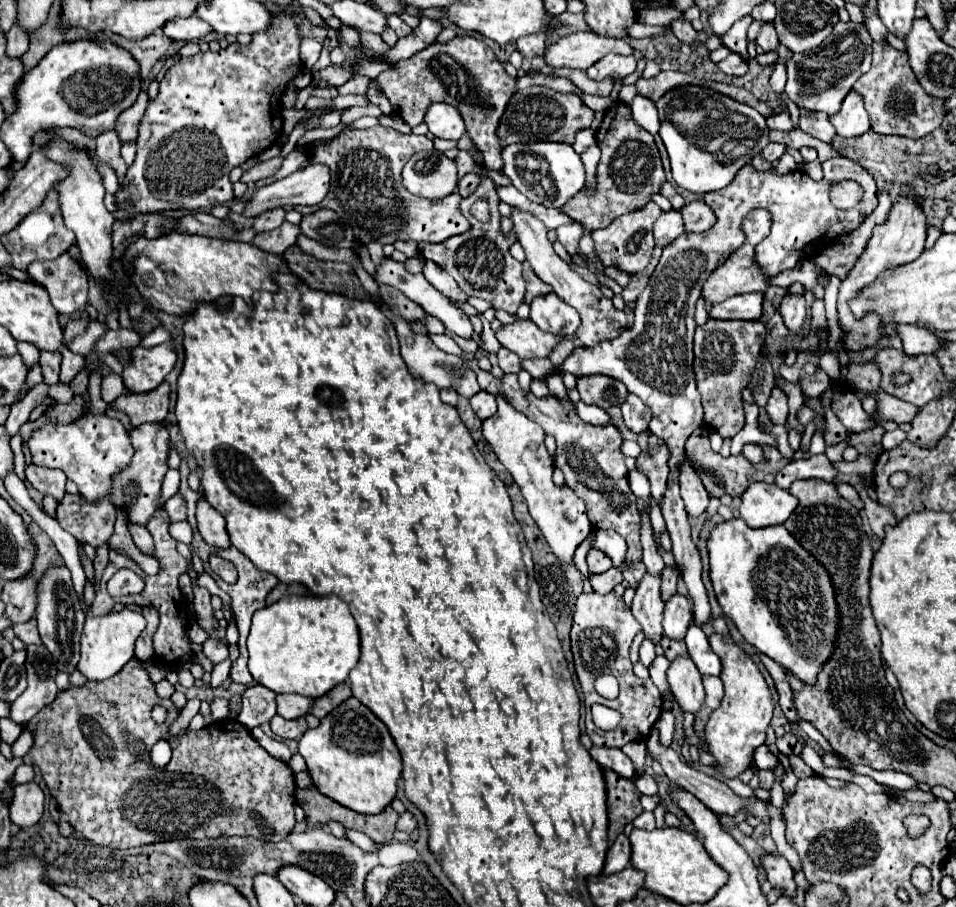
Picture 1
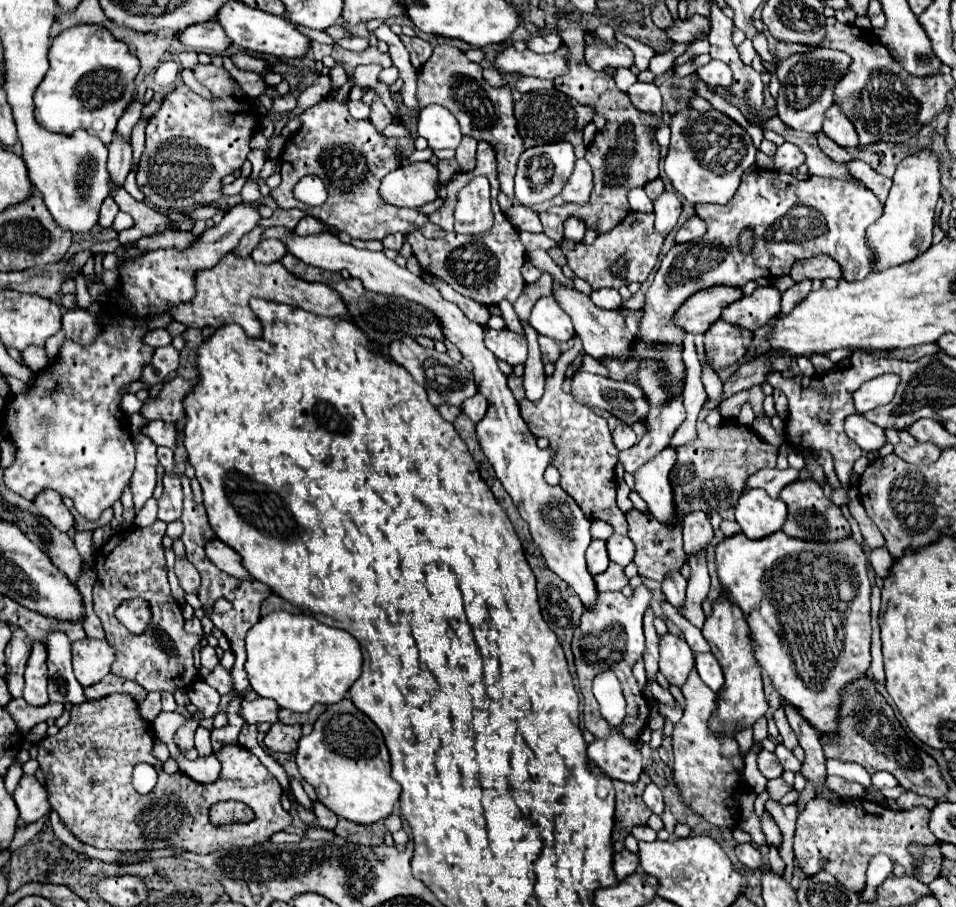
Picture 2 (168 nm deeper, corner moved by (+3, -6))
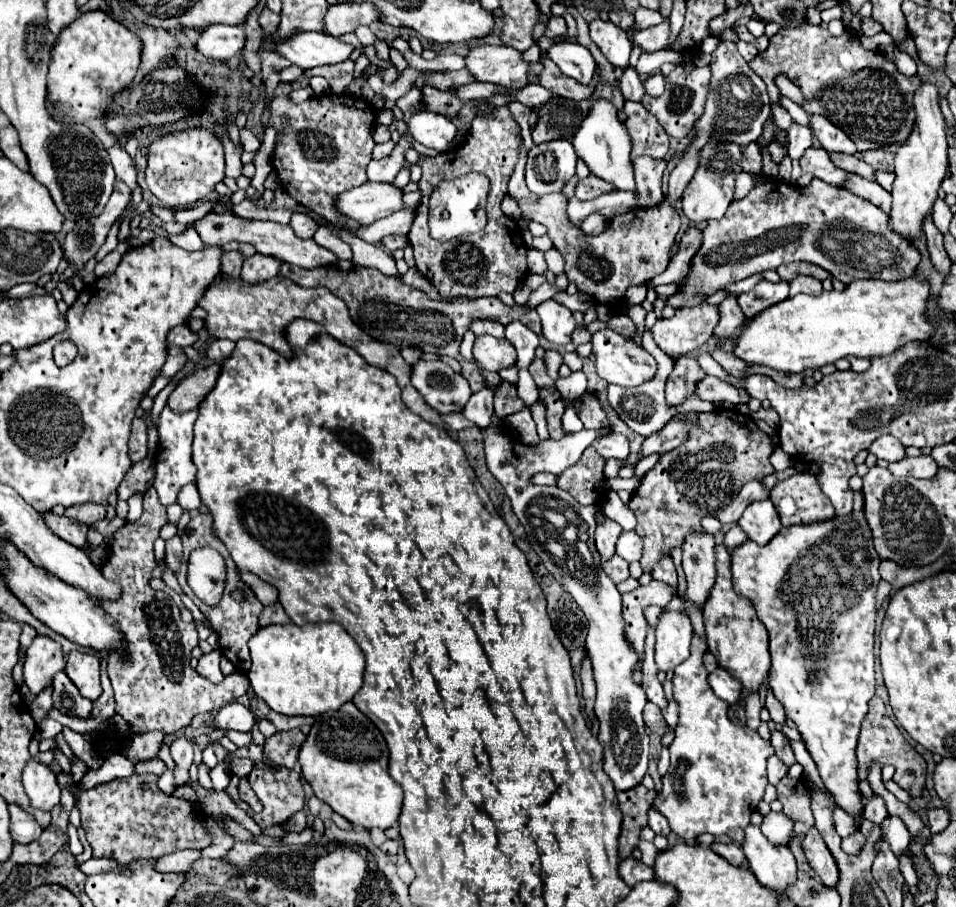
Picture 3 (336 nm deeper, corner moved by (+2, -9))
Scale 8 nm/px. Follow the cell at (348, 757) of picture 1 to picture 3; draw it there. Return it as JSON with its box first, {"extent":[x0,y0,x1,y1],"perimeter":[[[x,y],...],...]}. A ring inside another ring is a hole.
{"extent":[299,703,403,829],"perimeter":[[[353,703],[315,717],[315,723],[299,751],[301,773],[317,799],[327,803],[357,827],[389,829],[401,813],[403,793],[387,771],[389,749],[381,731]]]}

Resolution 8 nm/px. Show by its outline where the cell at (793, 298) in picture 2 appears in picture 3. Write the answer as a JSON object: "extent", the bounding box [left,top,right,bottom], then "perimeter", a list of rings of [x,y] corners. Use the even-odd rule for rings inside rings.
{"extent":[791,275,823,295],"perimeter":[[[799,275],[791,281],[791,295],[797,295],[797,293],[821,293],[823,287],[821,287],[821,281],[815,279],[815,277],[805,277],[805,275]]]}

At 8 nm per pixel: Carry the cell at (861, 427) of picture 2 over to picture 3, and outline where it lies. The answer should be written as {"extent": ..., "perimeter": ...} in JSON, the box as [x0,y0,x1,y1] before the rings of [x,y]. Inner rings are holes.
{"extent":[869,435,907,463],"perimeter":[[[889,435],[879,437],[879,439],[869,447],[869,453],[877,455],[879,459],[885,459],[885,461],[889,461],[889,463],[901,461],[901,459],[907,457],[905,447],[903,447],[895,437],[889,437]]]}

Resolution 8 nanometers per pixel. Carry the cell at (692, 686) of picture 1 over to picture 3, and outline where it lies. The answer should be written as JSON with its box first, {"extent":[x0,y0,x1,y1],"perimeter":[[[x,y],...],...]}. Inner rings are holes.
{"extent":[655,609,693,671],"perimeter":[[[665,609],[659,615],[659,623],[655,627],[657,647],[655,661],[657,667],[667,671],[675,669],[685,657],[689,657],[689,647],[693,639],[693,625],[685,611],[669,611]]]}

